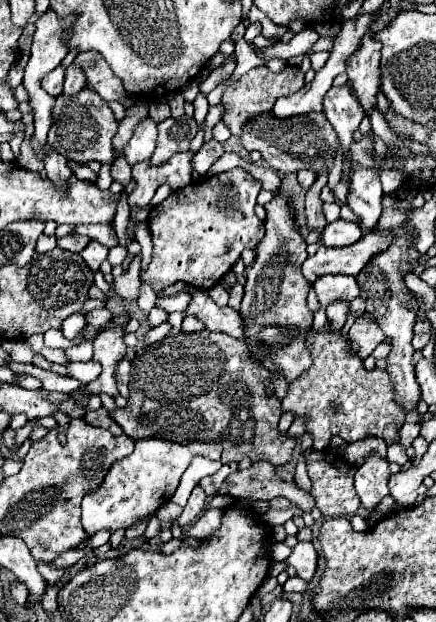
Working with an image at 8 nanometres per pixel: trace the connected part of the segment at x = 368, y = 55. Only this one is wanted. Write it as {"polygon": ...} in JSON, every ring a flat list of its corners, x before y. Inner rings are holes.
{"polygon":[[373,33,365,35,357,53,351,55,347,63,349,83,353,87,355,99,361,103,365,115,371,115,377,107,377,93,379,93,379,49,381,43,373,39]]}

